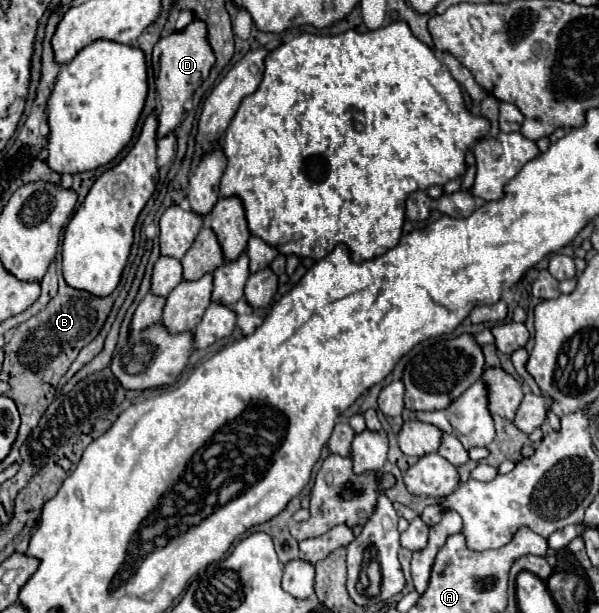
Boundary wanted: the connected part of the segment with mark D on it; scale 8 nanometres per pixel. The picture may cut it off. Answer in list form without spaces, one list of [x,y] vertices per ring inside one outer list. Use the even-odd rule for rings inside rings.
[[[194,17],[190,25],[182,31],[174,31],[162,37],[152,51],[152,61],[156,63],[156,91],[160,95],[160,115],[158,115],[158,137],[174,131],[184,113],[184,101],[200,87],[200,83],[210,75],[210,69],[216,63],[216,55],[208,41],[208,27],[202,19]]]

